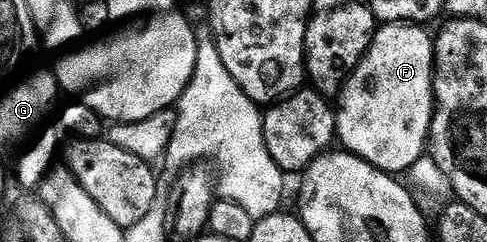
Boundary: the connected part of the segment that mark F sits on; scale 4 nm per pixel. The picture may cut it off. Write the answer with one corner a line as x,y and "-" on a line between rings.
386,23
377,30
362,61
338,92
336,134
343,150
365,159
372,167
389,173
407,173
419,159
425,158
432,130
434,96
432,76
436,66
433,36
415,23

